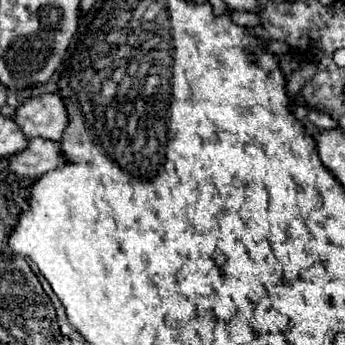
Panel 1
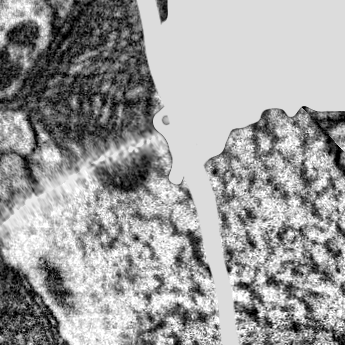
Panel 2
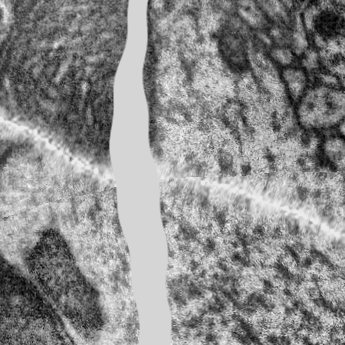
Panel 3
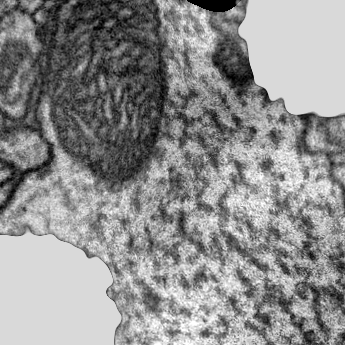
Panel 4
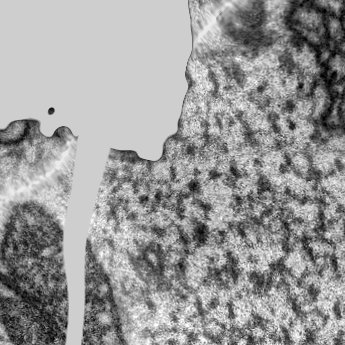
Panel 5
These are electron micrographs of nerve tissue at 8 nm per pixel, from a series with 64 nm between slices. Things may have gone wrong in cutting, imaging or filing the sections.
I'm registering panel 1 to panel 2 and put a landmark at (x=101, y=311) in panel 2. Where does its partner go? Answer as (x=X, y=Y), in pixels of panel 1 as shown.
(x=110, y=302)

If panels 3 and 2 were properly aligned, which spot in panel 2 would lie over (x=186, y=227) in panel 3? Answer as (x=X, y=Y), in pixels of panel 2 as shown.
(x=146, y=236)

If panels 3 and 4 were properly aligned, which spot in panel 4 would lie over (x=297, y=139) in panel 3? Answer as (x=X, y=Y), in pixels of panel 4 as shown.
(x=299, y=165)

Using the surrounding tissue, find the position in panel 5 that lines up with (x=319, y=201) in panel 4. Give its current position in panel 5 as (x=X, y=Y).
(x=335, y=171)

